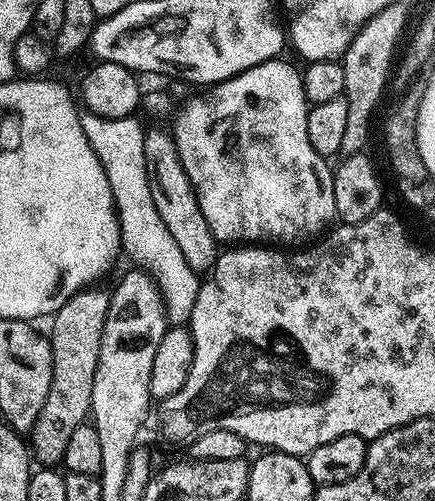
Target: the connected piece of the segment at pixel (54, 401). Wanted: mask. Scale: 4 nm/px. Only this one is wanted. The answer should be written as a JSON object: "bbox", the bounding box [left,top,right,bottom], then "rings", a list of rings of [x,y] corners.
{"bbox":[30,286,108,463],"rings":[[[89,286],[74,293],[51,317],[52,332],[52,377],[50,394],[46,394],[46,406],[38,414],[38,422],[32,427],[30,444],[44,454],[45,463],[59,463],[66,450],[66,435],[63,430],[77,428],[89,419],[94,394],[94,370],[98,370],[98,350],[102,346],[102,330],[108,313],[107,291]]]}

